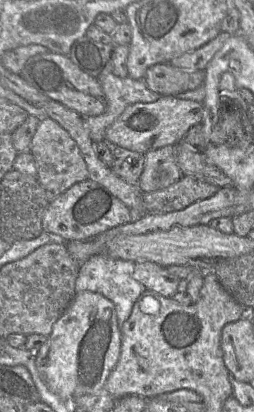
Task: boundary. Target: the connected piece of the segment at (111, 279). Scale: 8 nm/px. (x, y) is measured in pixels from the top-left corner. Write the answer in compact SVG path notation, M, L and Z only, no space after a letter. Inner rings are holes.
M103 254L95 255L80 264L75 283L76 294L83 291L91 291L99 293L113 302L119 330L129 318L137 299L146 290L142 284L133 278L134 266L135 263L132 261L113 259Z

